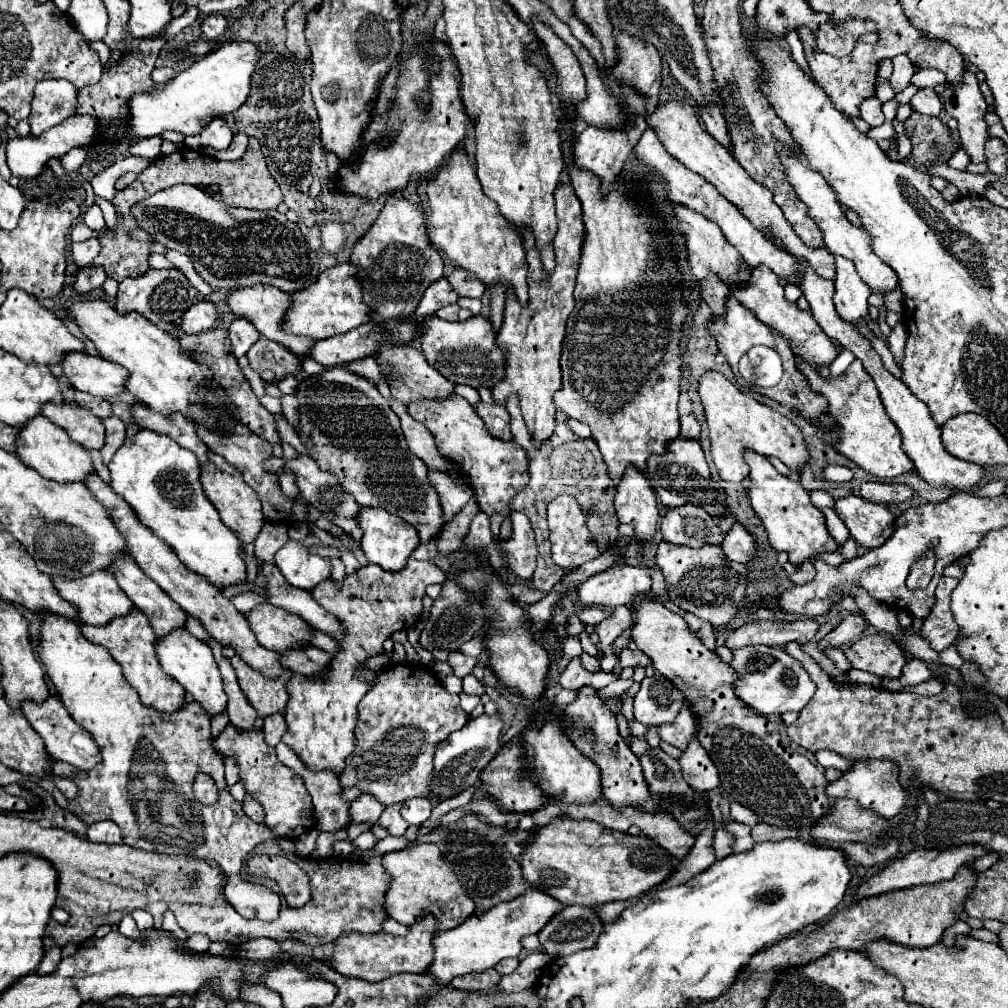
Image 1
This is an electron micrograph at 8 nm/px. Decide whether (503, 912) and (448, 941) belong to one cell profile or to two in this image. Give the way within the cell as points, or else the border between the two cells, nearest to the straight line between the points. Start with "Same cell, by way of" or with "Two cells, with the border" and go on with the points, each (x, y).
Same cell, by way of (453, 938)

